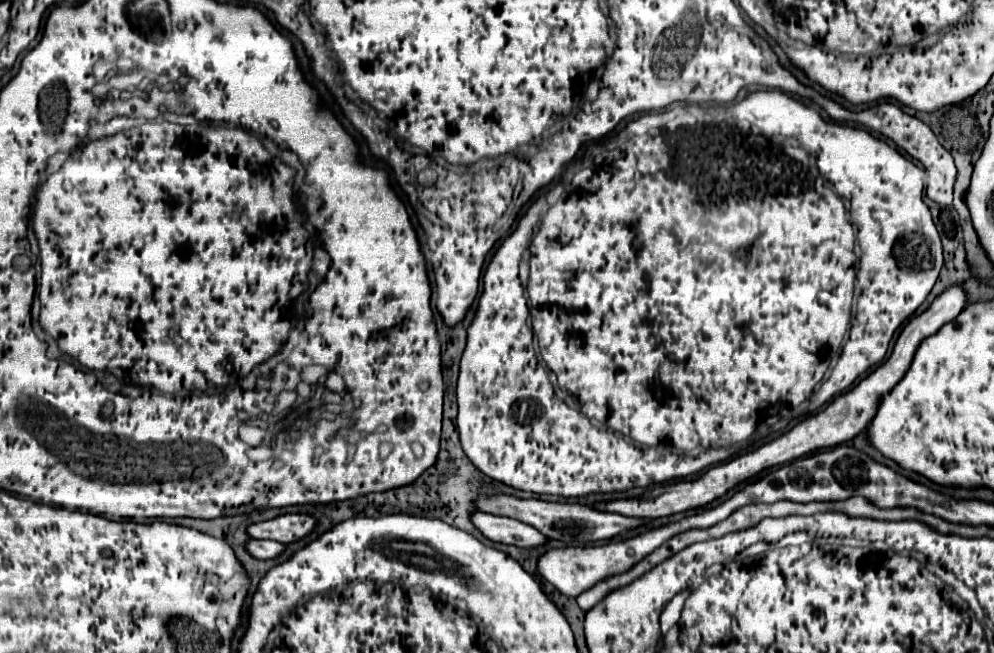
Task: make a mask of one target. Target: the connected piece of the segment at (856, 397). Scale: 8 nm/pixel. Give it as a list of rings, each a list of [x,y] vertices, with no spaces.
[[[954,284],[950,288],[946,288],[928,310],[924,310],[922,314],[918,314],[916,318],[912,318],[900,332],[894,350],[890,354],[890,358],[878,366],[876,370],[872,370],[866,378],[862,378],[852,390],[840,394],[832,404],[828,404],[822,412],[802,420],[800,424],[796,424],[790,432],[786,432],[784,436],[744,454],[738,456],[734,460],[728,460],[724,464],[718,464],[710,470],[706,470],[698,480],[692,482],[678,482],[678,484],[670,484],[670,486],[660,486],[660,488],[650,488],[642,494],[642,498],[634,498],[634,500],[614,500],[614,502],[606,502],[606,504],[596,504],[598,510],[608,510],[608,512],[620,512],[624,516],[638,516],[638,518],[662,518],[662,516],[674,516],[680,512],[688,512],[688,510],[696,510],[696,508],[704,508],[714,500],[724,498],[734,486],[738,486],[740,482],[746,482],[754,476],[758,476],[760,472],[774,468],[774,466],[782,466],[788,464],[792,460],[798,460],[806,454],[812,454],[816,450],[826,450],[826,448],[834,448],[840,446],[848,440],[852,440],[854,436],[858,436],[870,422],[870,418],[876,412],[878,400],[888,394],[906,374],[906,370],[912,364],[912,358],[916,354],[916,348],[920,346],[920,342],[938,332],[938,328],[942,328],[946,322],[954,320],[966,306],[966,292],[962,286]]]

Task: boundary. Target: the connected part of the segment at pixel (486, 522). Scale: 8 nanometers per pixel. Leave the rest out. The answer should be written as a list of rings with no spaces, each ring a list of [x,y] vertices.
[[[474,512],[472,522],[492,542],[512,544],[512,546],[528,548],[528,550],[548,544],[548,538],[542,532],[538,532],[536,528],[532,528],[520,520],[514,520],[514,518],[494,516],[494,514],[486,514],[486,512]]]

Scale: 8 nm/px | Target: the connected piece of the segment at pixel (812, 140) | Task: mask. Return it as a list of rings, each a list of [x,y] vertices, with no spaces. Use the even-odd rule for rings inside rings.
[[[779,89],[749,93],[744,100],[734,106],[700,108],[692,104],[692,106],[674,106],[666,112],[644,114],[638,120],[628,122],[626,128],[614,136],[614,146],[594,156],[590,166],[578,170],[572,178],[562,176],[558,182],[558,190],[560,190],[560,198],[556,200],[554,206],[546,210],[542,220],[540,220],[540,214],[542,214],[542,198],[540,198],[540,202],[534,202],[530,206],[530,210],[520,218],[516,230],[494,252],[486,268],[486,274],[484,274],[484,290],[478,300],[476,316],[468,328],[466,348],[460,360],[458,390],[456,390],[458,432],[460,432],[460,444],[462,444],[464,454],[488,478],[502,482],[506,486],[512,486],[516,490],[532,492],[532,494],[582,498],[588,494],[626,492],[630,488],[648,488],[652,484],[682,480],[718,462],[728,460],[730,452],[726,448],[748,440],[756,432],[760,422],[766,422],[770,428],[774,428],[774,432],[784,430],[792,418],[800,416],[800,410],[798,410],[800,404],[809,400],[809,411],[815,412],[828,403],[830,398],[844,392],[868,368],[876,366],[886,356],[886,350],[890,346],[894,332],[926,300],[944,264],[940,234],[932,222],[932,214],[928,206],[922,202],[924,170],[918,168],[912,160],[904,158],[896,148],[888,146],[884,140],[874,138],[868,130],[824,120],[818,110],[802,104],[798,99]],[[838,194],[850,200],[850,214],[857,228],[857,234],[859,234],[858,239],[862,242],[862,257],[859,260],[856,276],[854,276],[856,256],[852,252],[854,232],[850,226],[850,218],[846,218],[846,208]],[[528,246],[530,246],[530,274],[528,274],[526,292],[528,292],[528,302],[530,302],[532,330],[528,326],[524,290],[518,280],[518,264]],[[854,286],[856,290],[860,290],[856,324],[850,328],[848,342],[842,346],[842,356],[838,358],[830,378],[822,384],[822,392],[814,392],[816,384],[822,380],[822,376],[830,368],[830,356],[840,350],[842,338],[846,334],[846,326],[850,324]],[[532,332],[534,336],[538,336],[538,344],[542,346],[548,344],[548,352],[540,352],[540,356],[544,358],[550,370],[552,368],[578,370],[580,382],[578,382],[576,392],[570,392],[570,388],[559,388],[566,396],[573,398],[577,404],[576,409],[568,408],[554,396],[550,372],[548,368],[540,366],[534,354]],[[593,418],[601,425],[605,425],[608,430],[604,431],[592,425],[591,419]],[[700,446],[702,446],[702,454],[692,456],[692,450]]]

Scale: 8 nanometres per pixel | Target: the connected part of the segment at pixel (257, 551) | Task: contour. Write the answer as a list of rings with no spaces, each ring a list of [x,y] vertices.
[[[250,540],[248,550],[250,550],[250,554],[256,556],[256,558],[270,560],[270,558],[280,556],[280,554],[286,550],[286,546],[282,546],[280,542],[274,542],[274,540]]]

